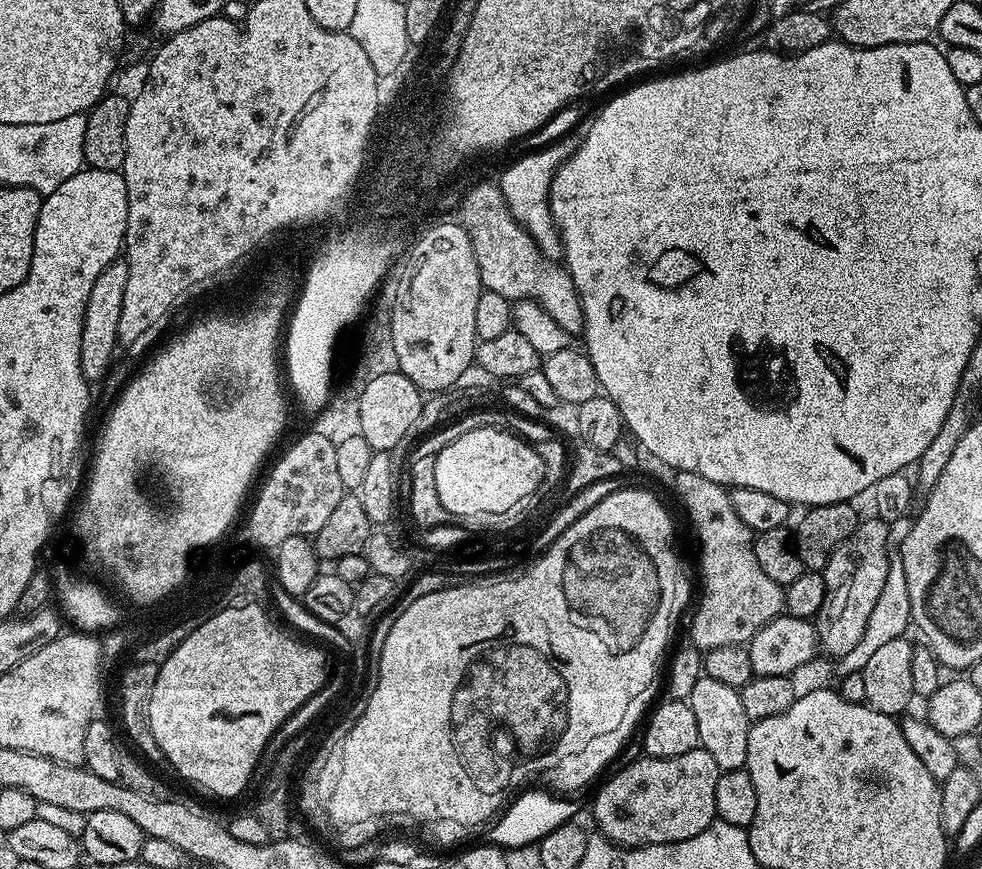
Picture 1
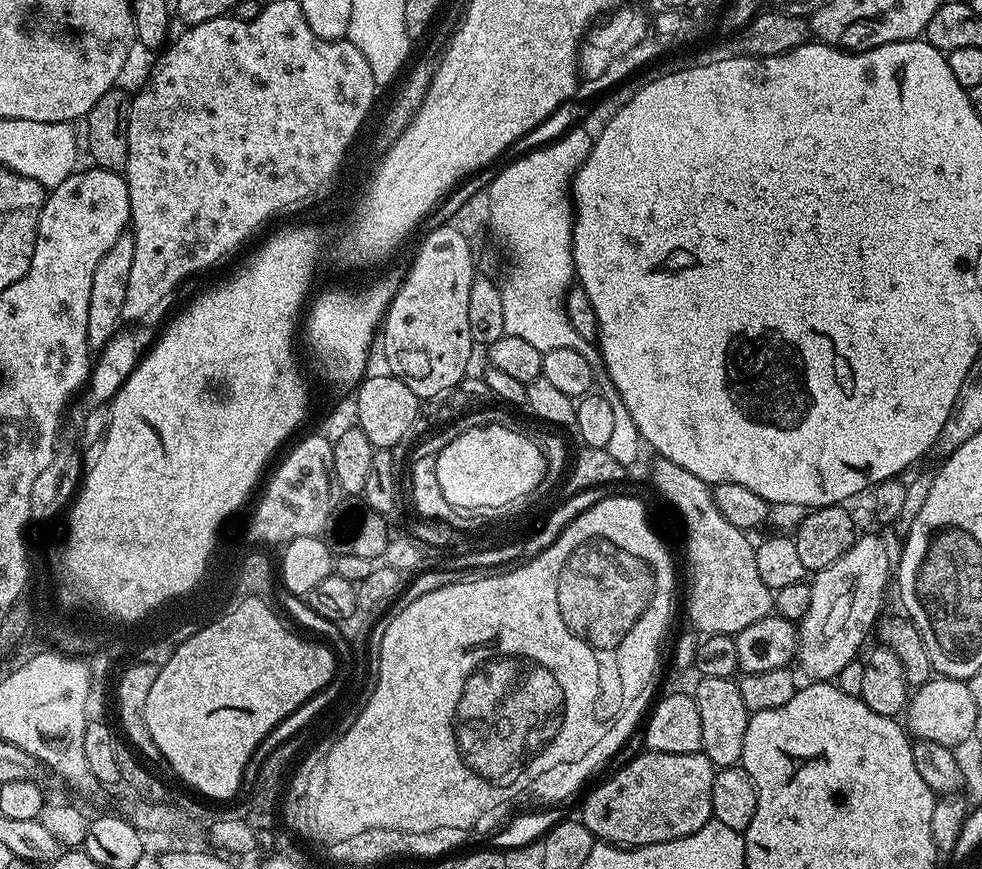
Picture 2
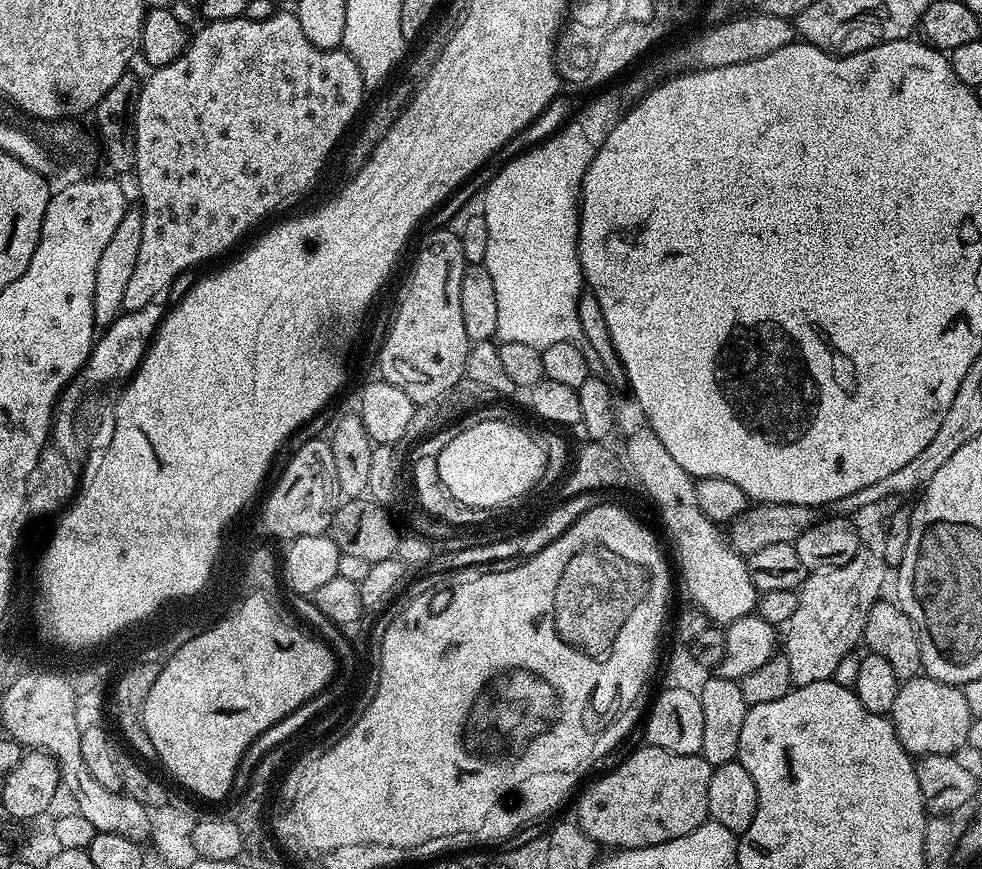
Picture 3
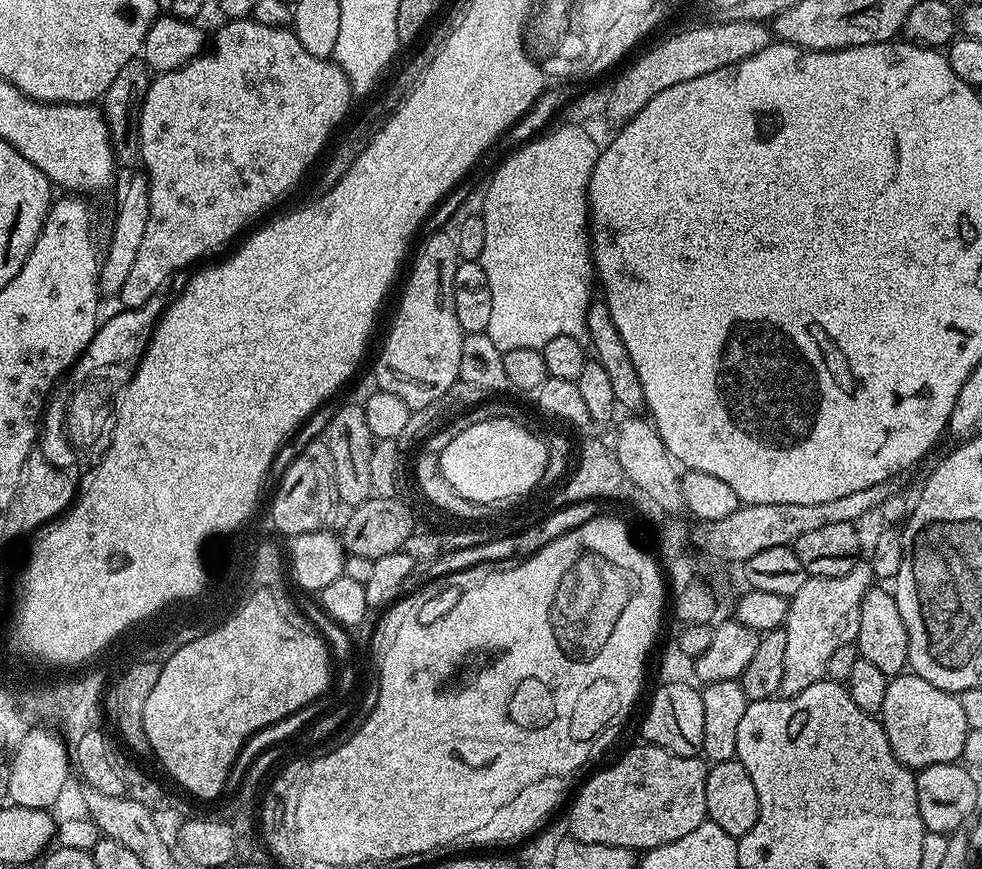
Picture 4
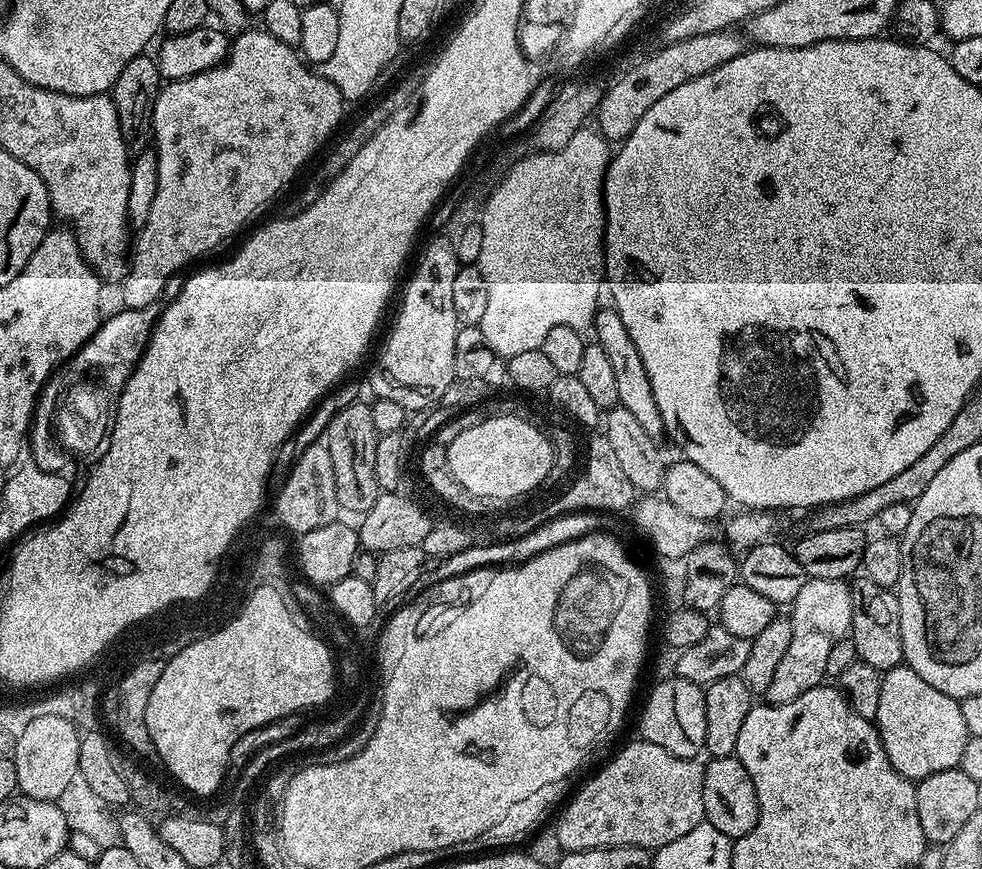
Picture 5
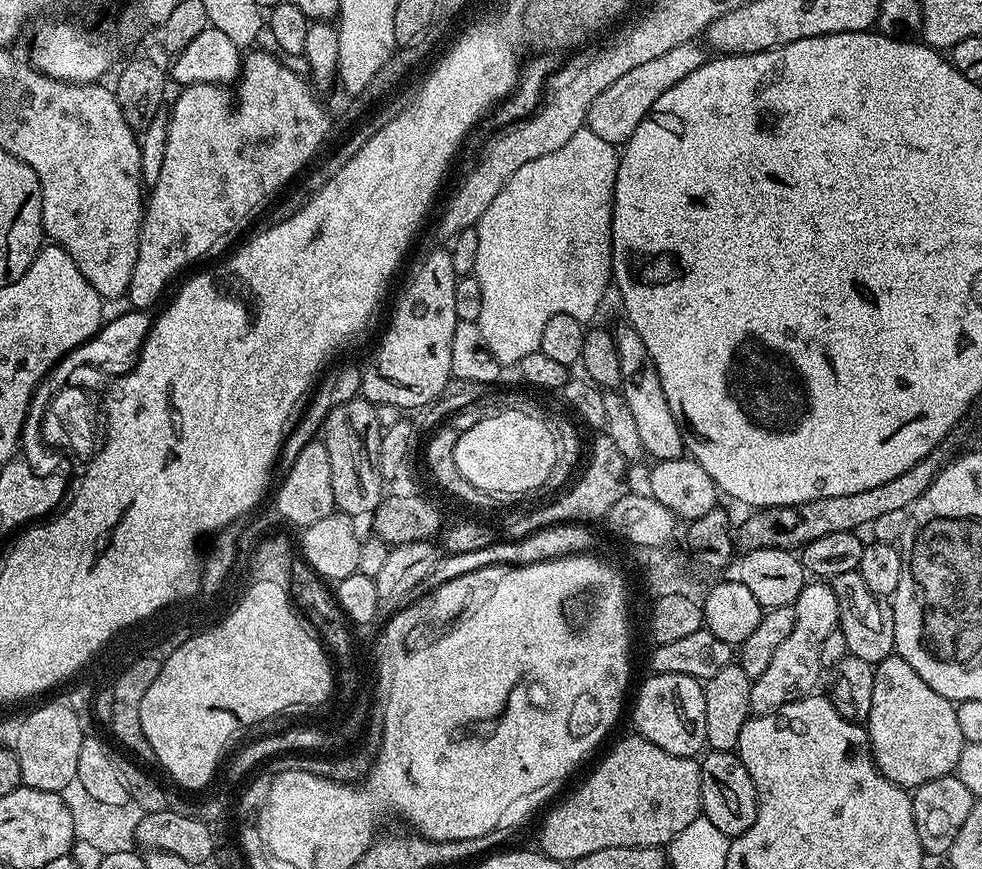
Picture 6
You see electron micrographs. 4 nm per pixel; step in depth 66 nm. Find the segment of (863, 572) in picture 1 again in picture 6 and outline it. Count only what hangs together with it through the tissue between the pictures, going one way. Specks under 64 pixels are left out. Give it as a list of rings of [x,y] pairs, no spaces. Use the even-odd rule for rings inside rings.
[[[808,582],[798,594],[794,607],[796,610],[794,630],[790,630],[790,635],[783,640],[782,646],[778,646],[770,666],[766,666],[765,672],[752,681],[750,706],[753,713],[777,712],[783,704],[801,700],[815,689],[812,687],[819,682],[822,675],[820,667],[822,642],[826,634],[837,631],[840,622],[838,598],[827,583]]]

